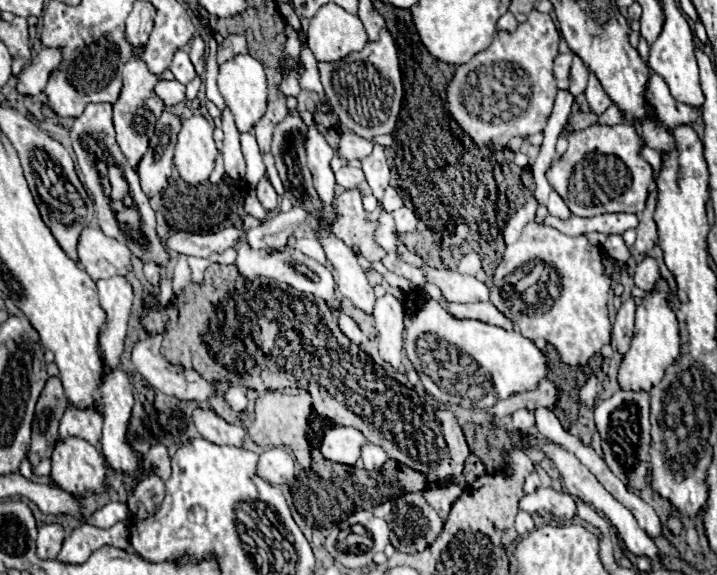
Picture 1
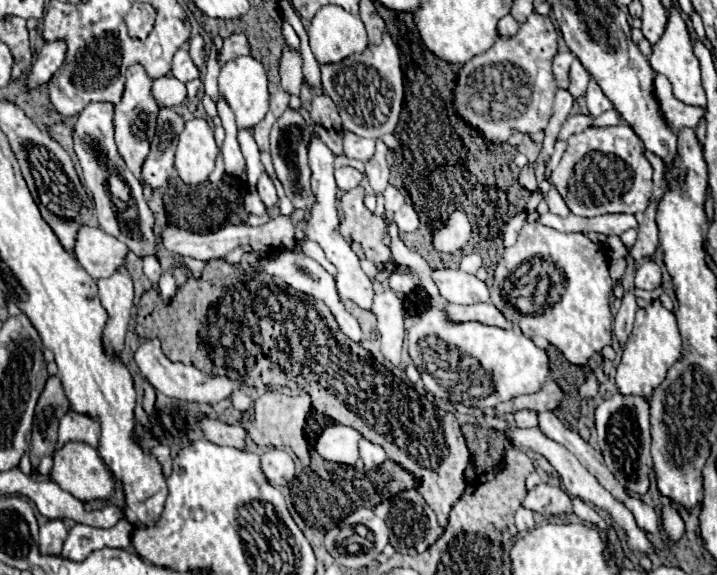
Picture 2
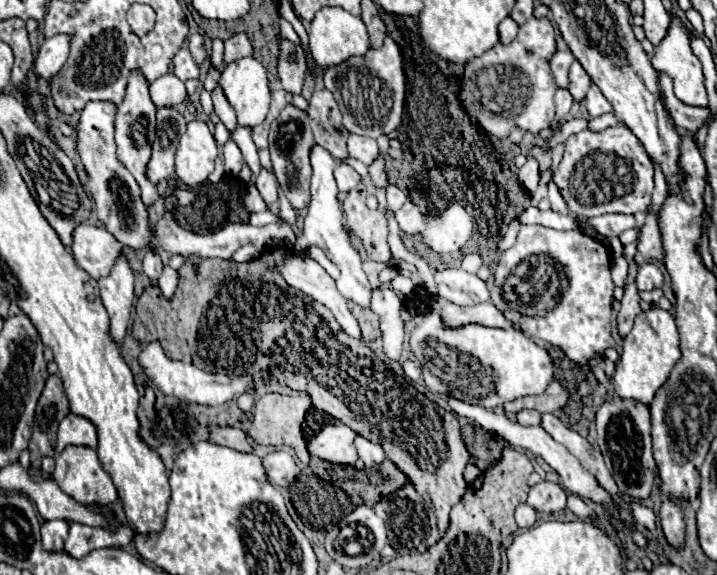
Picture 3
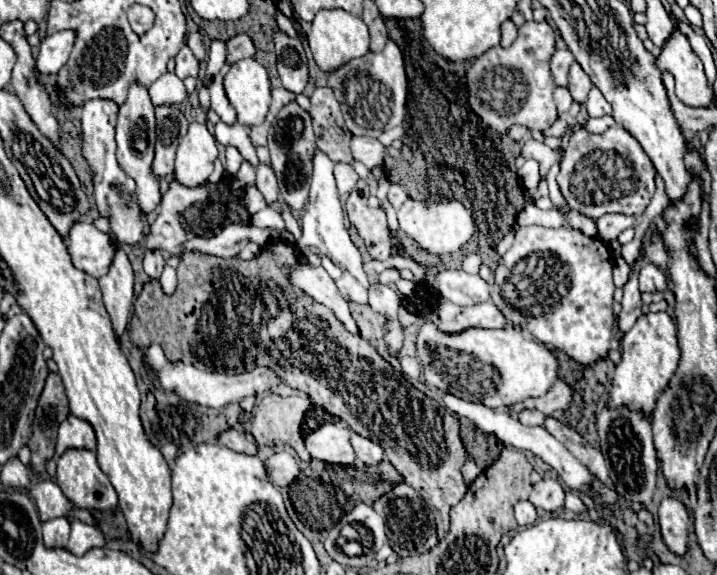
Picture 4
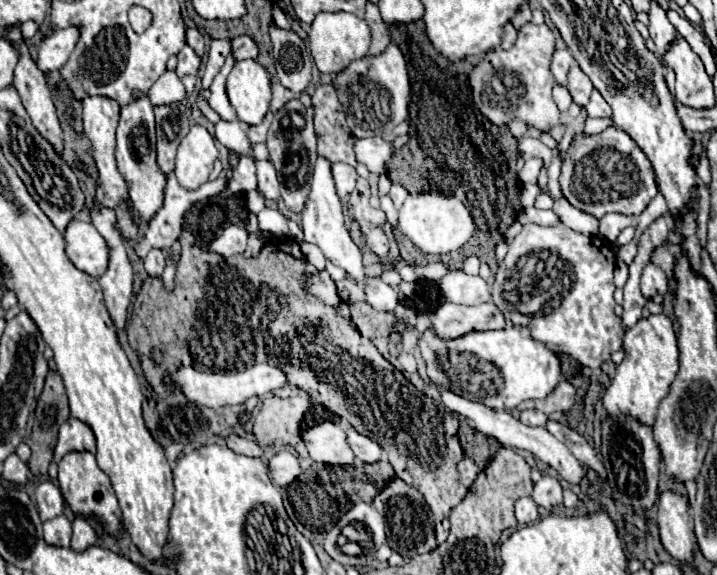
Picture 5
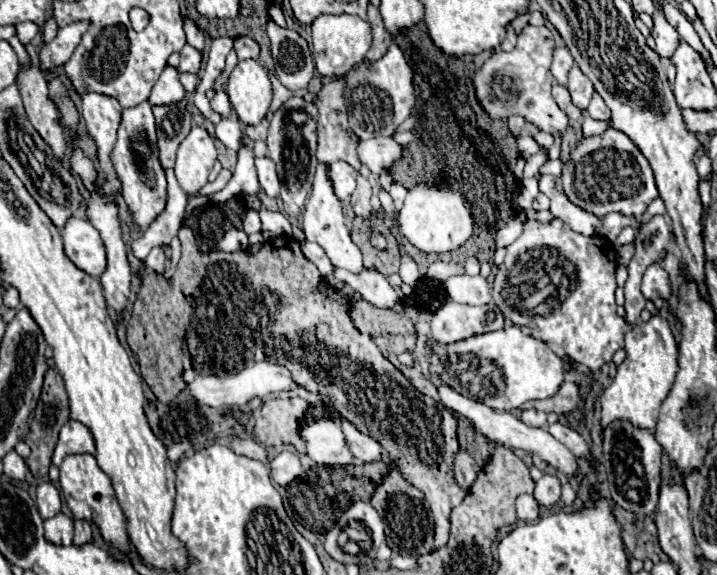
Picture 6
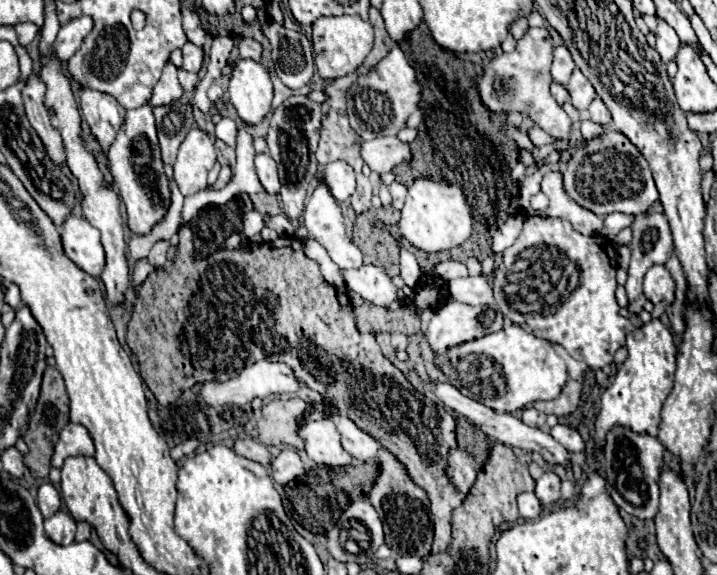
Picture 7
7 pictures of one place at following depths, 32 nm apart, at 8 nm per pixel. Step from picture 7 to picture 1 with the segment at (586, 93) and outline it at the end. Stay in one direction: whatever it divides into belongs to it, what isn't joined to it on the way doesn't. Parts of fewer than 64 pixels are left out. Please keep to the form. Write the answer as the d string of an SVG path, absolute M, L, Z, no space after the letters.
M574 56L572 70L570 70L570 94L572 96L582 94L586 88L586 82L588 82L588 66L578 56Z

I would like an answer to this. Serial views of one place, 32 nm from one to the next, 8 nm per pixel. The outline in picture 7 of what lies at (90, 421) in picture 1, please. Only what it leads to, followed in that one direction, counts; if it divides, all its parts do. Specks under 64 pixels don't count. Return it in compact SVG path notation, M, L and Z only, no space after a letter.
M68 422L62 428L60 440L54 448L52 466L60 468L60 464L64 464L68 456L94 456L94 442L82 424Z

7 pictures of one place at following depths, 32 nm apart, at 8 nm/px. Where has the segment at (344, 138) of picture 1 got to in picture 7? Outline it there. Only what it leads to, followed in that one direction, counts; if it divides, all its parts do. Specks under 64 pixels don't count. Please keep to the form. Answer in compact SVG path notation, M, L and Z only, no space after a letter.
M382 136L362 142L360 156L370 166L372 172L384 174L390 172L396 164L408 160L412 156L412 148L410 144L402 144L394 136Z

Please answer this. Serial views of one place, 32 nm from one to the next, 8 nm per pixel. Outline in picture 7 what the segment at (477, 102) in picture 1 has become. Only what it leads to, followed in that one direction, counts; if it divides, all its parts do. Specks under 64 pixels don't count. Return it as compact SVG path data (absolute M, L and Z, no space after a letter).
M528 28L524 36L518 40L518 46L514 52L510 54L504 52L500 56L494 56L484 66L484 74L476 78L482 104L492 114L504 114L504 116L508 116L510 112L526 114L536 126L540 126L552 138L566 140L572 130L572 122L550 94L550 84L552 84L550 64L552 64L550 32L546 28Z

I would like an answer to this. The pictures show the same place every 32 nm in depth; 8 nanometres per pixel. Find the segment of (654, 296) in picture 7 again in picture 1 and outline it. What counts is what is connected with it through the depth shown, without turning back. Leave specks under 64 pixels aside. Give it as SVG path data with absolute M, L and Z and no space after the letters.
M646 256L642 258L636 268L634 268L634 284L642 290L652 290L656 280L660 278L660 270L658 270L658 264L654 258Z

